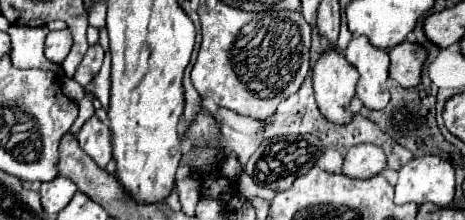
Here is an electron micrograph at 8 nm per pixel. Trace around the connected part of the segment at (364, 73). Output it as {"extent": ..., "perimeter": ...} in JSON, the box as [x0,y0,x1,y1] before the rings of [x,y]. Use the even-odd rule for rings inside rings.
{"extent":[346,36,390,110],"perimeter":[[[354,36],[346,48],[346,60],[350,60],[360,72],[356,94],[362,104],[372,110],[386,108],[390,100],[386,84],[390,66],[388,52],[374,48],[366,36]]]}

